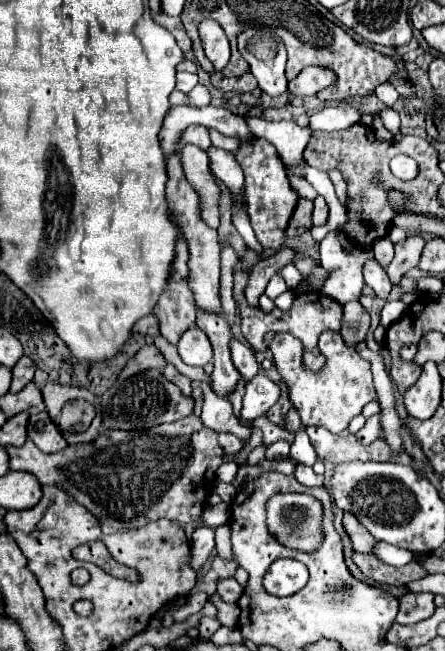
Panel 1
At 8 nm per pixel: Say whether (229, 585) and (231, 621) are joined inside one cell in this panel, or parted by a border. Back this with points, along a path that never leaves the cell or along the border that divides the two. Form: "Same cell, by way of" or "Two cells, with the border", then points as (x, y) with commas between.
Two cells, with the border (216, 593), (220, 597), (222, 597), (222, 599), (226, 603), (237, 603)

